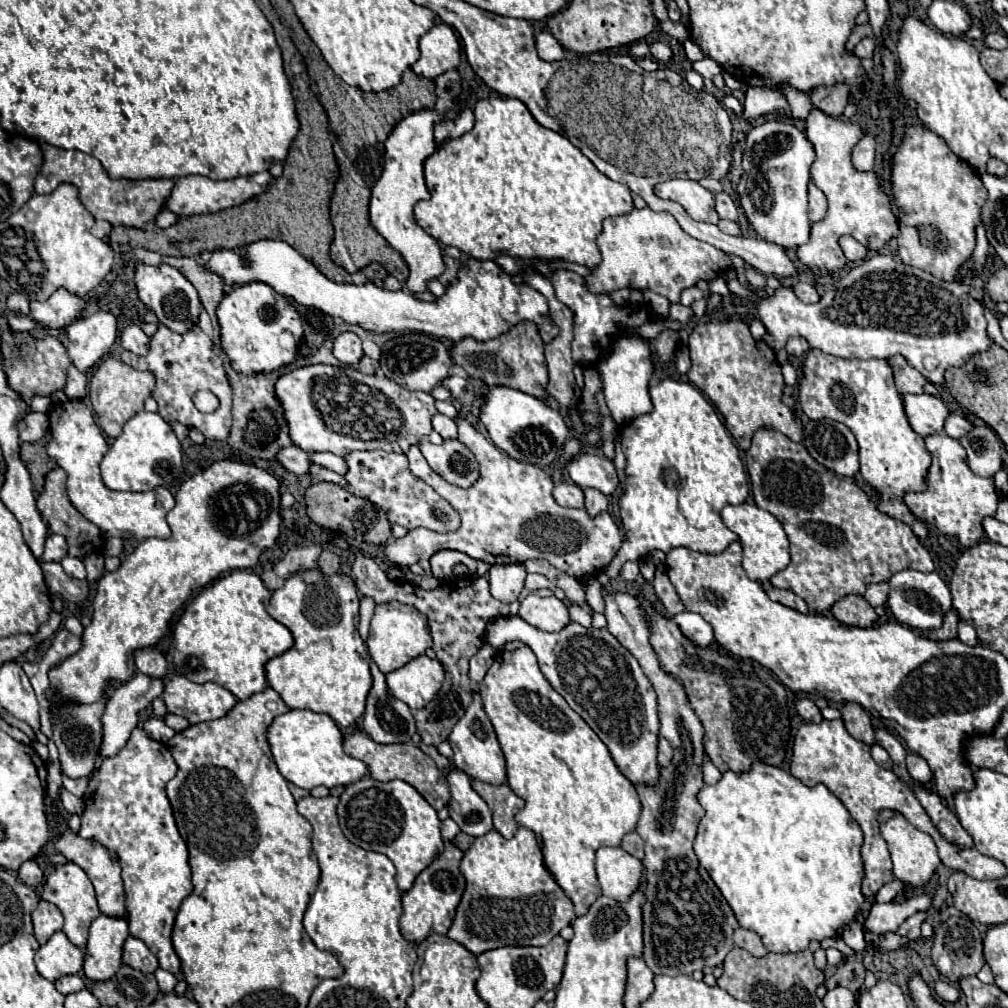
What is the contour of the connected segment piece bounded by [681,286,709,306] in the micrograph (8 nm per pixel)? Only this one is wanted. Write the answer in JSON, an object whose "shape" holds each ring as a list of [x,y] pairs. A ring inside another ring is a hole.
{"shape":[[[691,286],[691,288],[687,288],[687,290],[681,294],[681,304],[683,304],[683,306],[691,306],[695,300],[703,298],[705,294],[709,294],[709,292],[701,292],[697,286]]]}

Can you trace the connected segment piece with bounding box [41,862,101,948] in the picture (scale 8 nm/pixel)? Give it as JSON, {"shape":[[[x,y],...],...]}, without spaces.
{"shape":[[[73,862],[57,866],[49,874],[49,878],[47,878],[45,886],[43,886],[41,898],[51,902],[51,904],[55,904],[61,910],[61,914],[65,918],[63,932],[67,934],[67,938],[73,944],[77,944],[79,948],[85,948],[85,942],[87,942],[87,936],[89,936],[89,926],[101,914],[99,904],[97,904],[97,894],[95,894],[95,888],[93,888],[89,876],[77,864],[73,864]]]}

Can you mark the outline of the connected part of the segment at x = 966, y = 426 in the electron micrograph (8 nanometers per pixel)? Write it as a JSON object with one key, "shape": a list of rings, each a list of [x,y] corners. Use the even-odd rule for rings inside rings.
{"shape":[[[951,414],[951,416],[947,418],[947,422],[945,422],[945,430],[943,430],[943,432],[945,432],[947,436],[959,440],[959,438],[963,438],[965,434],[969,434],[969,430],[973,430],[973,424],[971,424],[967,418],[963,418],[963,416],[959,416],[959,414]]]}

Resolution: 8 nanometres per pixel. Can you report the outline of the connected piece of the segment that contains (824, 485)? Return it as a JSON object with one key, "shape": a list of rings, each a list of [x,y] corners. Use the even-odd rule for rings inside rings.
{"shape":[[[759,428],[753,434],[751,448],[745,452],[745,464],[751,476],[755,504],[771,512],[785,526],[785,534],[791,544],[791,562],[785,570],[771,578],[771,584],[795,592],[807,602],[811,612],[827,612],[831,604],[843,596],[863,594],[867,582],[887,582],[895,572],[905,568],[933,572],[929,552],[919,544],[907,522],[881,512],[867,492],[863,492],[853,480],[843,480],[825,466],[817,464],[803,444],[791,442],[785,434],[773,428]]]}

